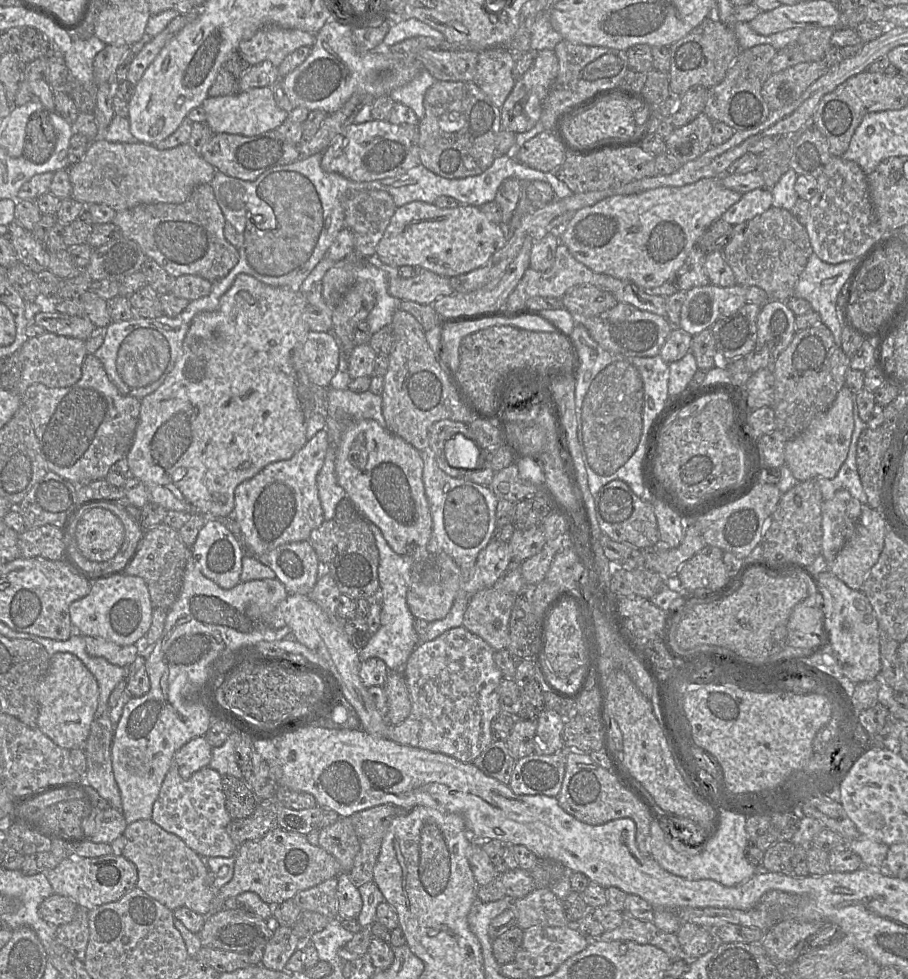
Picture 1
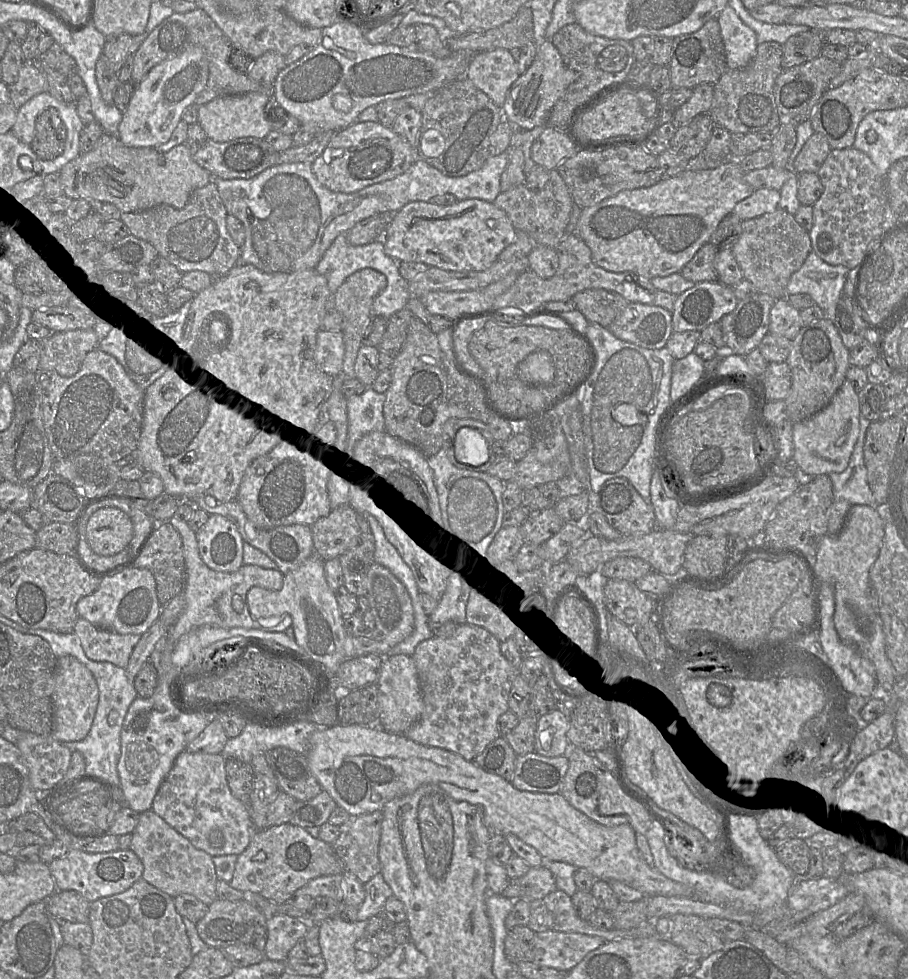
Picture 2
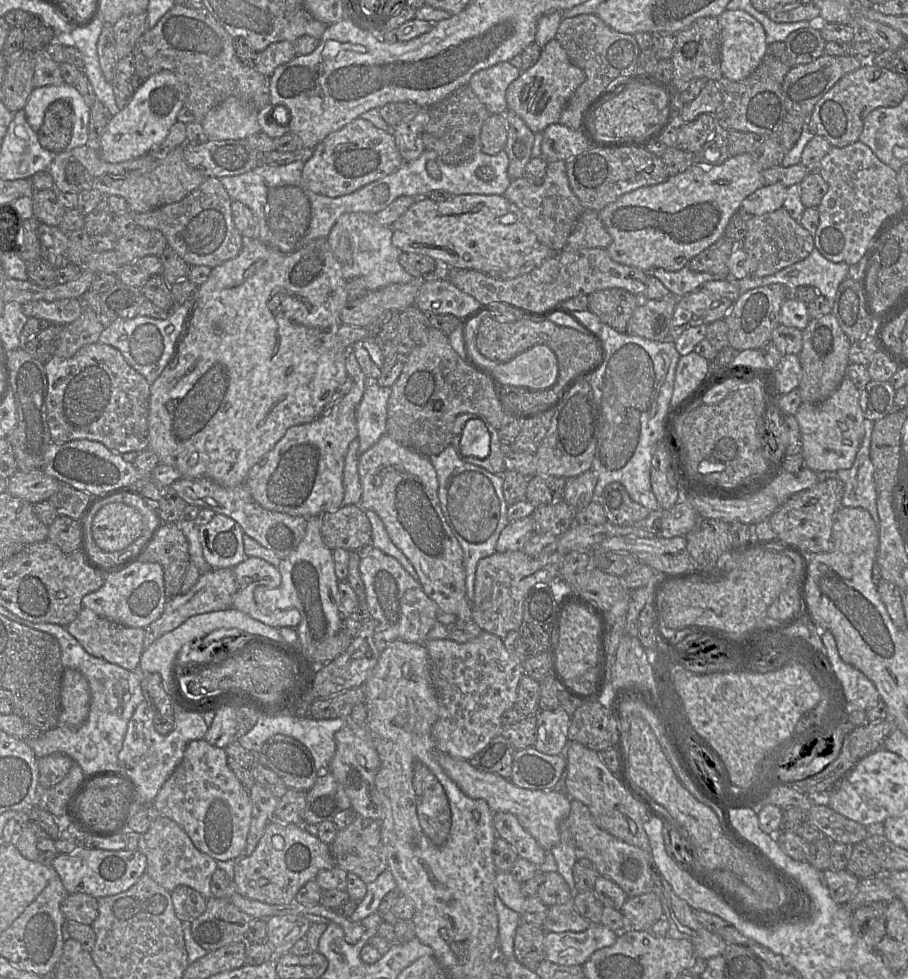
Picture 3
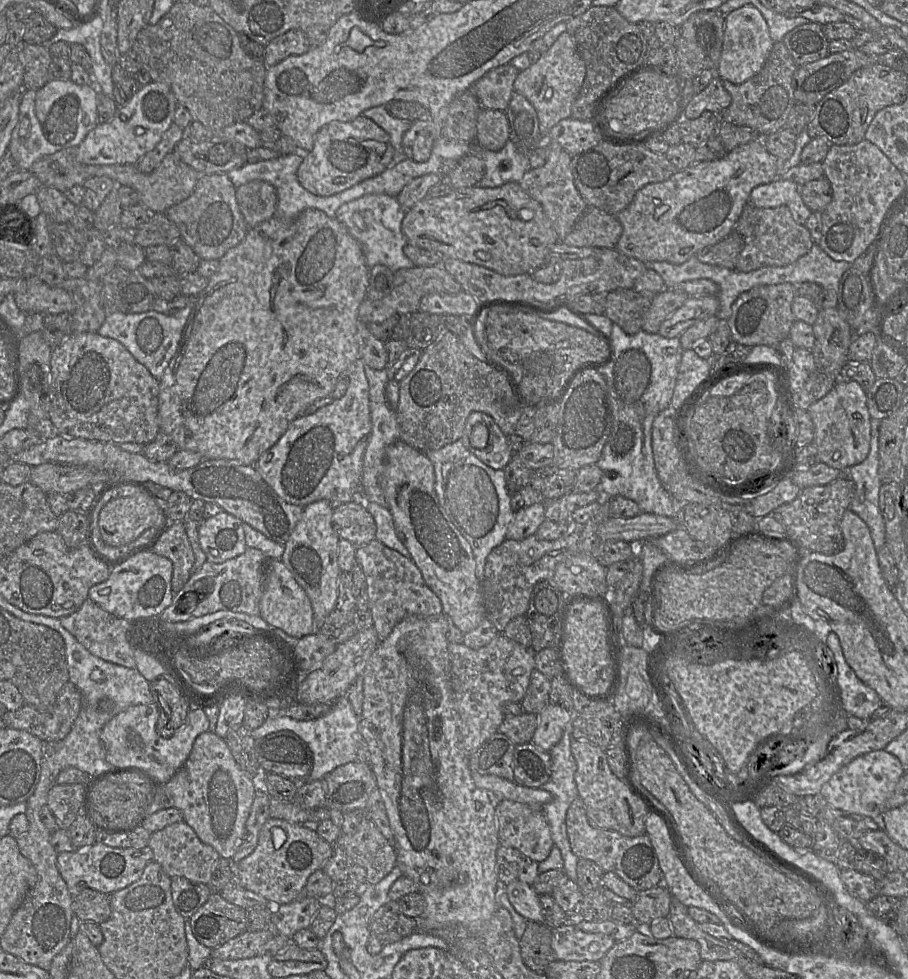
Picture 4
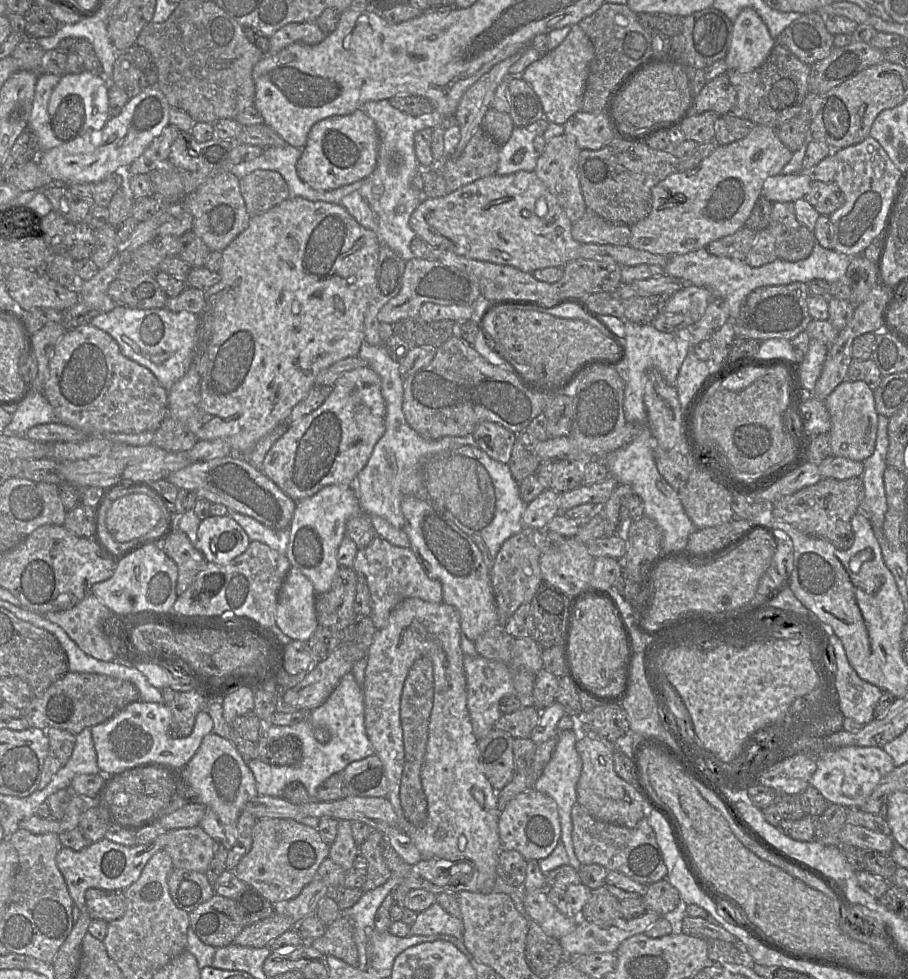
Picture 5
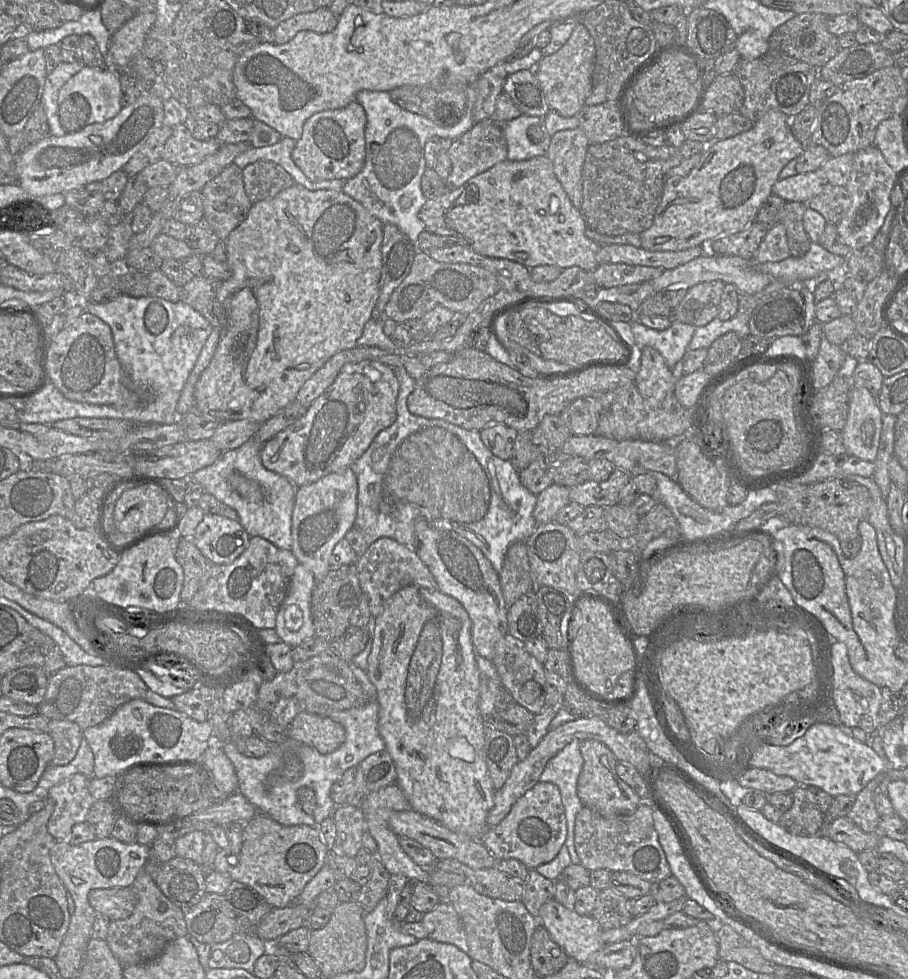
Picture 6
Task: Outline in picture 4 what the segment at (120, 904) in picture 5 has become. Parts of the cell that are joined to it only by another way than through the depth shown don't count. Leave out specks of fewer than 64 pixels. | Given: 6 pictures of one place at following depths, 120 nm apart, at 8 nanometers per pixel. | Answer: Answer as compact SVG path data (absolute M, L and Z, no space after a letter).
M90 888L83 889L73 898L71 908L80 921L100 924L110 917L110 894Z

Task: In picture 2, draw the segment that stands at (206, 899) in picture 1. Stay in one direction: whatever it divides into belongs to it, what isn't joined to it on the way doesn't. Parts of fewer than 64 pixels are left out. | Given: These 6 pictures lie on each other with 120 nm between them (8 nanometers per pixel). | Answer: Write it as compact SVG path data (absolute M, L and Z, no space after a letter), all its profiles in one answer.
M152 809L139 813L138 823L131 833L129 849L143 864L142 879L172 898L191 894L209 906L217 899L215 866L212 856L195 848L191 842L167 824Z

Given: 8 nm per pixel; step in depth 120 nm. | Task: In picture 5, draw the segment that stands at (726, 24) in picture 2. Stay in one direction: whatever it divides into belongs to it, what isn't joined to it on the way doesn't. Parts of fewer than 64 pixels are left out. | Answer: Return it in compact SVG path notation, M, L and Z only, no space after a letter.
M744 8L732 23L732 38L725 56L728 70L753 71L766 60L775 45L775 39L758 13Z

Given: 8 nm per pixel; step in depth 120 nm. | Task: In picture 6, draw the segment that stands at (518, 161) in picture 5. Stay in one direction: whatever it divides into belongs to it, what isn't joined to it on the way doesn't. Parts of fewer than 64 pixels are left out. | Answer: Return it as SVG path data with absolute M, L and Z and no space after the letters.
M522 114L513 120L498 122L507 140L508 160L521 161L546 155L553 135L544 132L544 139L539 144L531 142L527 135L528 128L532 125L543 125L544 118Z

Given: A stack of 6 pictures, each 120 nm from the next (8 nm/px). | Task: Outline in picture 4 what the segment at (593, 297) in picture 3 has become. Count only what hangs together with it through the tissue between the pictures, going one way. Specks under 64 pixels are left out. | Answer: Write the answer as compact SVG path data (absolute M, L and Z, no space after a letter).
M616 289L607 293L604 315L626 334L642 330L642 320L649 309L653 294L634 289Z

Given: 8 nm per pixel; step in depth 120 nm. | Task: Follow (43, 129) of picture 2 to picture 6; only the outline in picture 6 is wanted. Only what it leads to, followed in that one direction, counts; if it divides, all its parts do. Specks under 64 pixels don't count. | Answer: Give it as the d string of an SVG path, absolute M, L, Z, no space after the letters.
M83 94L70 95L58 106L59 121L62 128L67 134L82 132L91 125L89 118L93 112L92 109L91 102Z

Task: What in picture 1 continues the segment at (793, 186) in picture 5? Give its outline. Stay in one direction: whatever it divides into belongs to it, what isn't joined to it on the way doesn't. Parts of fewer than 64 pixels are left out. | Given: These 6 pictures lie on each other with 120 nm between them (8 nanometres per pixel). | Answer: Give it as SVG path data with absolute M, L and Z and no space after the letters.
M759 188L743 193L738 202L732 205L721 217L732 226L747 222L772 207L770 189Z

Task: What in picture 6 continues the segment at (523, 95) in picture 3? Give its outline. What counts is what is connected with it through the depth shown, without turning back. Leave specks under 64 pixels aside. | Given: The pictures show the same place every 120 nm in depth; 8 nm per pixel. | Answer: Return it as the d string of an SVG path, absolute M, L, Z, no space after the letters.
M579 21L564 46L552 55L543 56L533 69L550 109L563 117L572 117L581 111L592 90L595 59L594 39L586 26Z

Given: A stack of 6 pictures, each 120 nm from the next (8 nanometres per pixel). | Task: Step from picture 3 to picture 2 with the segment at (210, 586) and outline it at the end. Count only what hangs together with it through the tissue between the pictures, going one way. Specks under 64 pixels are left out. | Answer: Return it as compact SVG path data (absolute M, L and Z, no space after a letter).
M159 618L152 626L141 635L140 640L134 647L126 667L126 674L130 682L134 679L142 666L149 661L155 646L168 633L168 629L160 622Z

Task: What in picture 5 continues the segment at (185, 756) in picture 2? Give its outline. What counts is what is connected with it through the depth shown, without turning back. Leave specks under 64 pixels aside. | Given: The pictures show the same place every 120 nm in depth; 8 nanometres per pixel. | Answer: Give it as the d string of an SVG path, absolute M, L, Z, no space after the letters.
M214 733L206 735L198 750L190 761L175 772L177 783L184 790L187 786L193 791L193 800L205 806L205 815L199 826L215 841L221 843L227 850L237 843L237 820L244 809L245 804L257 794L255 778L247 765L246 759L238 752L234 744Z

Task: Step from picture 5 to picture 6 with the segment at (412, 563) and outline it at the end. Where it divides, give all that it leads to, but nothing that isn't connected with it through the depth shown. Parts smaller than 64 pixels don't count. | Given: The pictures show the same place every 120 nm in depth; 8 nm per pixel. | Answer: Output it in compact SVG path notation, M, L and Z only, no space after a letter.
M381 537L370 544L363 555L355 562L361 589L369 599L371 614L378 616L389 598L407 585L419 585L429 590L438 589L437 582L420 559L417 549L410 549L396 540Z

